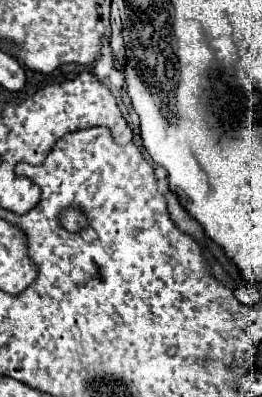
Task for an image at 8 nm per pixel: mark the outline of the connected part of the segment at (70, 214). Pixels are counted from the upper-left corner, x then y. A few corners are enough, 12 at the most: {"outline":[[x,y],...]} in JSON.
{"outline":[[78,210],[62,212],[66,230],[82,230],[86,218]]}

